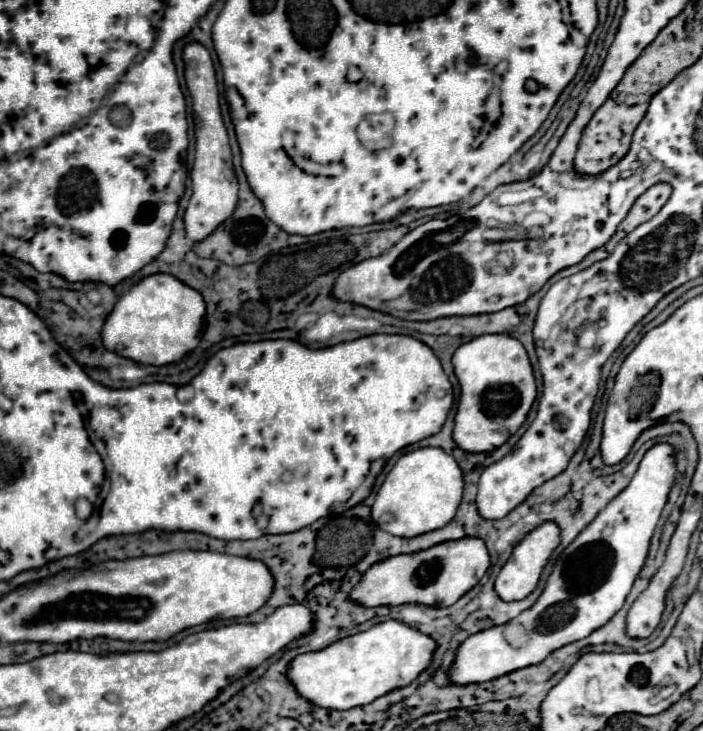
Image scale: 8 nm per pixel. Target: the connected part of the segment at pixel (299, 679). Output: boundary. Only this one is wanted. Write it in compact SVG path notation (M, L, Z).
M399 620L375 624L367 632L343 638L319 652L297 656L287 666L287 676L297 692L315 706L333 710L351 710L371 704L395 688L409 686L433 662L437 642Z

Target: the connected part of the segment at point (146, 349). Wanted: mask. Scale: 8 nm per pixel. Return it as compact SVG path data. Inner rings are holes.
M153 274L125 292L103 324L103 344L119 356L139 364L165 366L181 362L197 348L203 336L205 304L199 292L179 282L171 274Z

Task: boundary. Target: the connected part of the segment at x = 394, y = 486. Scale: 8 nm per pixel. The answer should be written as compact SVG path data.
M417 448L399 456L393 470L387 474L371 506L371 518L377 528L393 536L413 538L449 524L461 504L461 496L463 474L455 458L441 448Z

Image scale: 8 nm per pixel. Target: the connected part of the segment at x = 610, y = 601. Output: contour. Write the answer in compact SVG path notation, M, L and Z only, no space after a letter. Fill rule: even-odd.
M659 442L651 446L629 486L563 550L539 600L511 622L477 632L459 646L451 666L451 680L457 684L487 682L513 670L539 664L553 650L587 638L593 630L605 626L613 614L621 610L645 564L649 542L675 482L675 462L677 454L671 444Z

